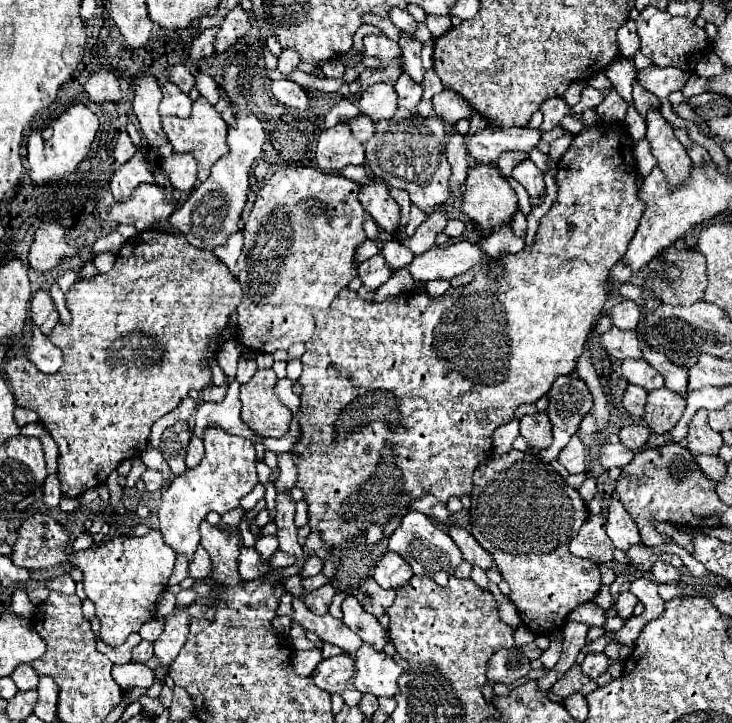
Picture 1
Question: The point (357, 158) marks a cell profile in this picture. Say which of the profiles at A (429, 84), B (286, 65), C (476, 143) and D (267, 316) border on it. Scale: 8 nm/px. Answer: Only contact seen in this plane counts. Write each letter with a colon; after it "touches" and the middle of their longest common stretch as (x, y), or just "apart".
A: apart
B: apart
C: apart
D: touches (322, 171)

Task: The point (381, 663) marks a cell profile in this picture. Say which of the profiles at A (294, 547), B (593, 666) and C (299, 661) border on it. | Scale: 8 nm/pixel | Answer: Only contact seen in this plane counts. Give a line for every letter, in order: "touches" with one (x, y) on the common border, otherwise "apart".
A: apart
B: apart
C: apart

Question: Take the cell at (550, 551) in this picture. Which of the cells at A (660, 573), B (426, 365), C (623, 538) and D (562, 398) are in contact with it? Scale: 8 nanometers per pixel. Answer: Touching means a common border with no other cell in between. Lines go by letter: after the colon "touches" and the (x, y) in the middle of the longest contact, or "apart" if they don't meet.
A: apart
B: touches (475, 469)
C: apart
D: touches (543, 459)

